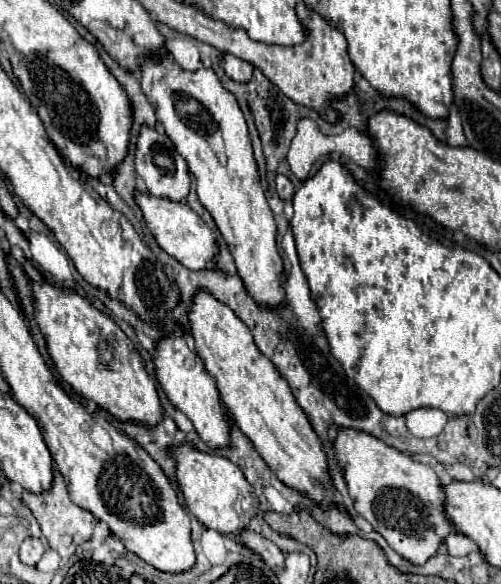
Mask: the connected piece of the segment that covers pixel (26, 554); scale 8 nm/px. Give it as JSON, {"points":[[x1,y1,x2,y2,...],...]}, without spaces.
{"points":[[27,537,27,539,21,543,19,557,21,557,21,561,23,561,25,565,35,565,35,563,41,559,43,553,45,553,43,543,41,543,39,539,35,539,35,537]]}

